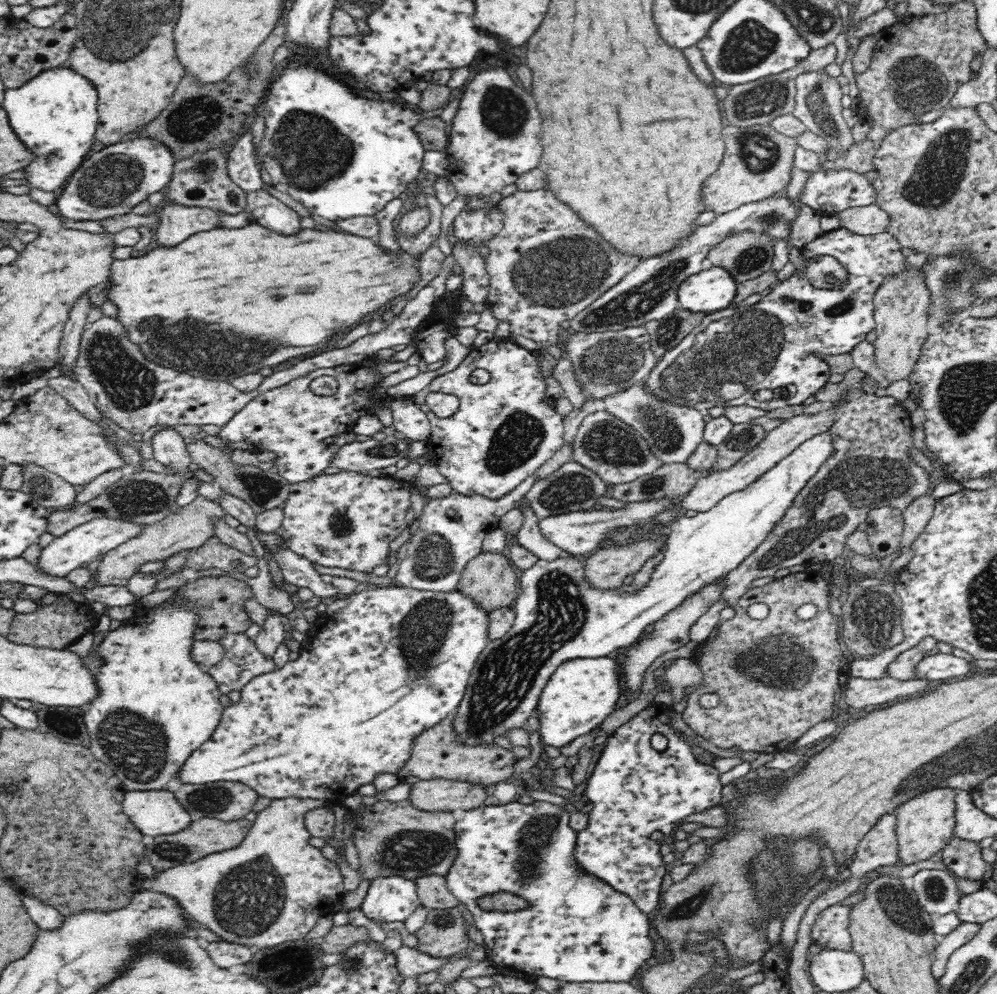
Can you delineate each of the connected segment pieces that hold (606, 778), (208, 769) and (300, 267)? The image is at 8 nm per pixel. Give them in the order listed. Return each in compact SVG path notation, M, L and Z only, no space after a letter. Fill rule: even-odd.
M652 702L647 705L645 709L642 709L639 713L635 714L628 722L619 726L608 738L603 753L596 763L594 772L592 773L591 778L587 781L588 786L586 786L585 789L586 796L588 796L592 804L594 804L594 810L592 810L592 813L590 814L590 823L588 823L588 826L584 830L579 831L576 843L575 855L577 860L579 860L579 865L586 872L590 872L590 875L594 875L608 883L608 885L614 887L616 891L626 893L636 903L636 906L646 914L658 910L660 906L660 887L662 886L662 880L664 876L669 873L666 872L666 863L662 861L663 853L661 852L660 844L656 844L656 842L650 838L650 834L652 834L652 832L662 832L662 834L666 834L666 837L668 835L674 835L674 832L678 828L678 824L682 823L686 816L700 814L707 809L719 805L721 802L721 790L723 788L720 779L720 772L712 764L705 764L698 761L698 758L693 754L692 745L695 744L694 740L692 740L691 737L684 735L672 725L671 709L672 708L663 704ZM656 732L662 734L662 736L666 736L668 739L668 747L666 750L662 750L662 752L654 750L650 745L650 738L652 738Z
M396 584L386 587L367 588L342 600L330 599L327 601L326 612L320 614L311 624L305 639L300 642L299 657L295 661L288 661L278 670L255 676L246 683L241 690L241 697L237 703L226 707L220 724L208 742L204 742L198 750L188 758L184 772L180 772L179 784L205 785L226 781L229 783L241 783L255 790L259 796L270 799L285 798L313 798L321 800L324 806L334 803L344 803L344 798L357 794L358 789L364 784L372 784L378 774L394 774L397 777L400 770L406 768L406 763L412 758L414 744L419 736L429 728L452 716L462 700L467 684L484 647L491 642L490 610L486 610L466 596L462 590L454 588L450 592L438 592L436 590L416 590L410 587L402 587Z
M252 222L246 226L242 226L242 228L220 227L206 232L199 232L193 234L190 236L190 238L184 240L184 242L181 242L178 246L173 246L172 248L157 246L154 247L151 251L135 254L129 257L127 260L114 259L112 265L110 265L111 275L109 276L109 281L111 284L114 284L114 286L108 291L106 298L110 299L110 301L114 302L114 304L118 306L118 321L122 320L124 329L128 329L128 335L130 335L132 341L137 342L140 345L141 351L148 357L148 360L151 360L156 364L163 365L166 368L175 368L178 370L178 372L186 371L188 374L190 374L190 376L204 377L208 380L230 382L236 377L256 372L256 370L260 370L260 368L264 368L264 366L276 366L276 364L280 364L280 362L286 362L286 360L290 360L290 358L296 358L296 356L300 356L300 354L298 354L298 348L302 348L302 346L304 346L304 348L308 348L308 346L326 346L326 344L328 344L332 338L342 338L352 327L356 327L364 320L375 315L378 311L390 307L398 299L406 296L406 294L415 287L415 284L420 282L420 264L418 264L418 262L420 260L419 257L423 253L424 252L418 252L418 254L410 254L402 248L400 248L400 250L390 250L390 252L388 252L387 250L384 250L384 248L380 248L380 246L378 246L378 244L376 244L372 238L362 238L362 236L352 236L352 234L342 234L342 232L334 232L334 230L328 230L328 232L320 232L320 230L308 230L308 228L304 228L304 230L300 230L298 234L292 234L292 236L282 236L282 234L276 234L276 232L272 232L272 230L269 228L260 226L256 222Z

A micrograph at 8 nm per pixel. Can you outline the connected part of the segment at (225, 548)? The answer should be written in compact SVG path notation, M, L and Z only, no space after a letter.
M217 537L210 538L202 547L180 552L189 566L208 569L218 568L232 575L243 574L250 566L256 566L257 558L225 544Z

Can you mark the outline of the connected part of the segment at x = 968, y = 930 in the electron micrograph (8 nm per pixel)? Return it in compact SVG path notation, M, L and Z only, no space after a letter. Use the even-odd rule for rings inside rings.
M972 922L960 923L950 934L944 935L944 939L934 952L934 962L932 965L932 974L940 978L946 970L948 959L953 955L957 948L968 944L978 931L981 925Z

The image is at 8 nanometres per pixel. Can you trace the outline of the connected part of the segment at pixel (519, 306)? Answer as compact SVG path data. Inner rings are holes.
M548 188L517 190L499 202L505 214L504 228L487 244L489 253L485 269L490 281L486 306L501 321L509 321L511 332L537 342L542 348L556 346L562 322L572 320L579 312L598 301L604 292L620 283L640 262L643 256L618 252L603 236L594 232L590 224L578 218L578 214L560 202L555 192Z

